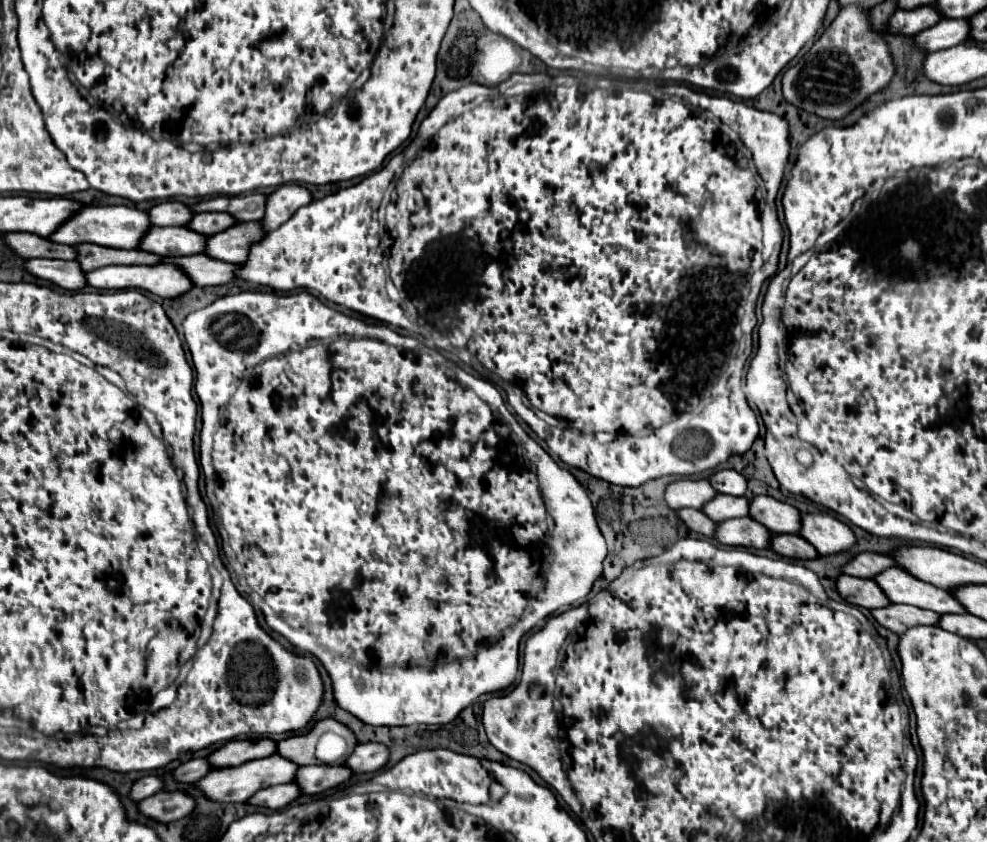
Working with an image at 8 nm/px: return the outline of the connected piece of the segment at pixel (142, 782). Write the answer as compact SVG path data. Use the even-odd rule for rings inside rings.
M145 775L141 779L137 779L129 791L129 799L131 801L141 801L149 795L155 795L157 791L163 789L163 779L155 777L155 775Z

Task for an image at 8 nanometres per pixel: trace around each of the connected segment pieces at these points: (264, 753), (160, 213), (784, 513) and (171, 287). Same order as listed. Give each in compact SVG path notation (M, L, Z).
M257 739L257 741L231 741L207 757L207 763L213 769L237 767L253 759L263 759L275 753L275 741Z
M163 201L157 203L155 207L151 207L147 211L149 215L149 223L159 225L159 227L167 227L167 225L185 225L193 213L189 211L187 205L179 203L179 201Z
M759 495L749 501L749 517L769 533L799 533L799 511L769 495Z
M163 263L155 267L101 267L99 271L89 271L85 279L95 289L145 289L163 299L179 297L191 289L191 281L185 279L183 271Z

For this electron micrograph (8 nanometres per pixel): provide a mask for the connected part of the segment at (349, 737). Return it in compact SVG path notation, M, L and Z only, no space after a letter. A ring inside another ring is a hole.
M325 719L325 721L317 721L315 727L305 733L305 735L295 735L295 737L287 737L283 741L277 743L277 755L289 759L291 763L303 767L303 765L315 765L319 763L315 759L315 745L319 741L319 737L325 731L333 731L337 735L341 735L347 741L347 755L351 755L351 751L355 749L357 741L355 735L341 723L337 723L335 719Z

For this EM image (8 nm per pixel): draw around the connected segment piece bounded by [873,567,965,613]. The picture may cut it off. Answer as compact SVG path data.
M889 567L877 573L873 581L881 587L891 603L915 605L919 609L931 609L935 613L965 613L961 603L957 603L949 591L919 581L899 567Z

